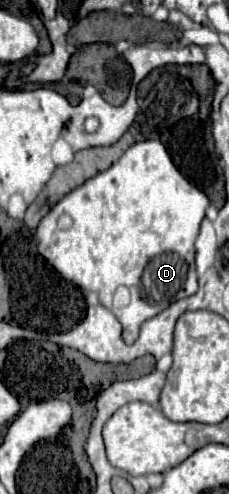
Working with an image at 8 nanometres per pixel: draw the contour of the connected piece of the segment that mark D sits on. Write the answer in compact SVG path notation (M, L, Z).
M147 139L131 145L107 171L97 173L81 187L67 193L41 219L35 233L37 249L63 279L99 295L101 305L119 319L123 341L131 345L139 335L141 323L167 309L173 301L185 299L197 291L195 239L207 207L207 195L179 173L163 143Z

